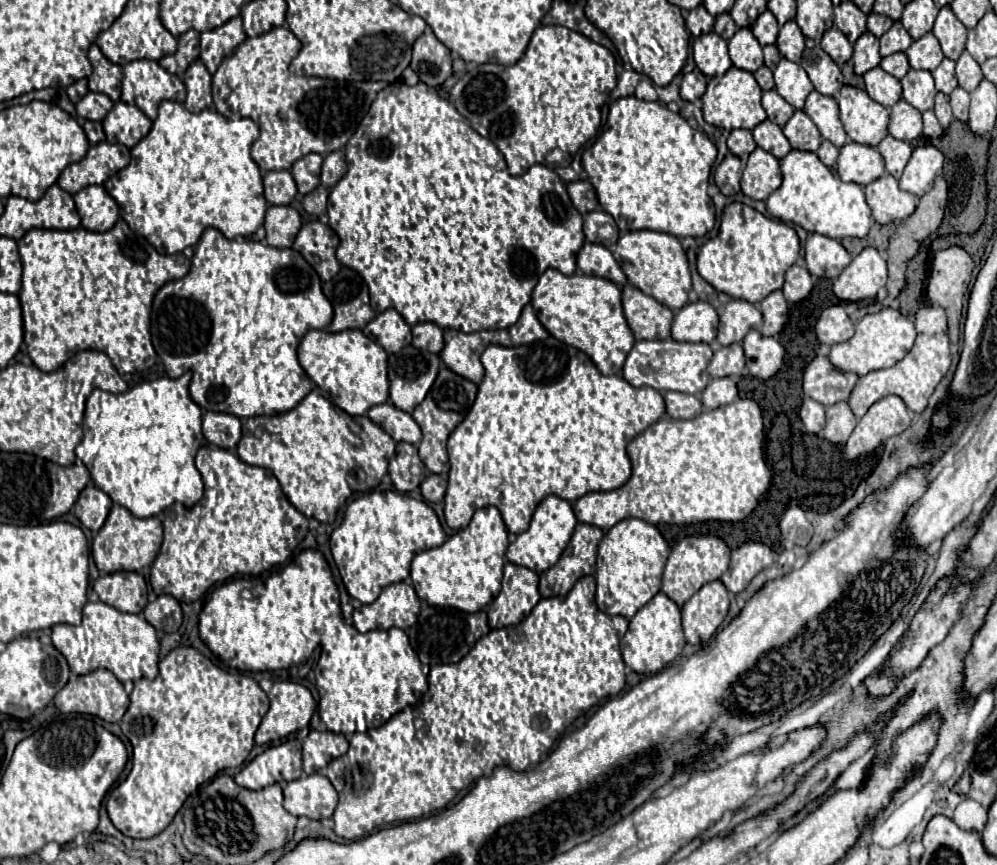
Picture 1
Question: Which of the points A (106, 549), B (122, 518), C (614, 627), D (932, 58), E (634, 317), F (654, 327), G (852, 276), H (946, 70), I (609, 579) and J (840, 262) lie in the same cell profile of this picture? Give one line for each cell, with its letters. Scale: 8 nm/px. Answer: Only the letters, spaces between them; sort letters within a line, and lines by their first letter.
A B
C
D
E F
G
H
I
J

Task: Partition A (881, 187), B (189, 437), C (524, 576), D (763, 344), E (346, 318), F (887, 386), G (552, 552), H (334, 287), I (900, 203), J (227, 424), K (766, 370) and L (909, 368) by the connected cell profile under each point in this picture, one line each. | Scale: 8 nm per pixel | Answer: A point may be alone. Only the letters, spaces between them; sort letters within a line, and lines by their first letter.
A I
B
C
D K
E H
F L
G
J

